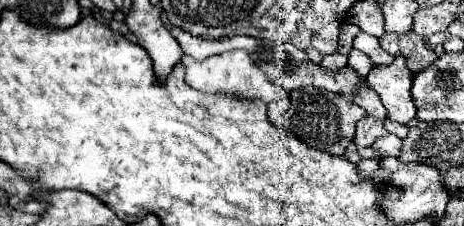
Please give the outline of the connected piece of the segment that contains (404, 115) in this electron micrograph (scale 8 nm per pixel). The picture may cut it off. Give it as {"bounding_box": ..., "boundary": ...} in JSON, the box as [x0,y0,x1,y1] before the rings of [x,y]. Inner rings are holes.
{"bounding_box":[365,56,413,124],"boundary":[[[395,56],[389,66],[373,66],[365,76],[367,84],[379,94],[383,106],[387,108],[387,120],[407,124],[413,120],[413,100],[409,100],[409,88],[413,74],[405,68],[405,58]]]}

